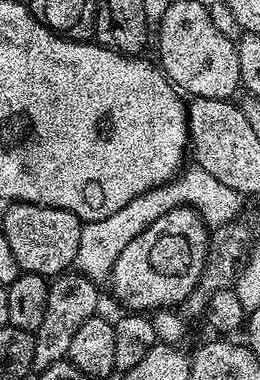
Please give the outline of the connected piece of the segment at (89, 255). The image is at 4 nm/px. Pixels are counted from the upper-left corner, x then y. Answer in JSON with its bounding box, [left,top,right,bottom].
[74,165,241,280]

